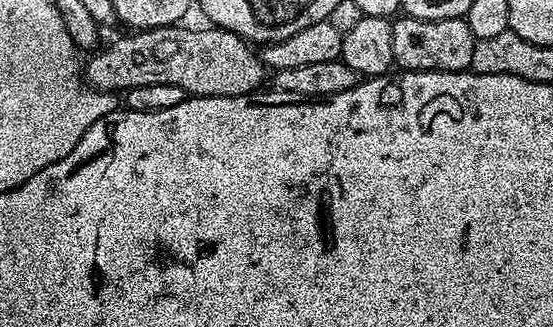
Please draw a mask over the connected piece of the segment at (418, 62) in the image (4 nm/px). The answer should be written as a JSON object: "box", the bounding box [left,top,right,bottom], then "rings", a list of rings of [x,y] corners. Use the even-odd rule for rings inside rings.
{"box":[391,16,477,74],"rings":[[[401,16],[393,22],[391,48],[393,61],[402,71],[422,70],[423,72],[455,72],[460,74],[469,70],[471,55],[475,52],[477,39],[464,18],[447,20],[423,20]]]}

